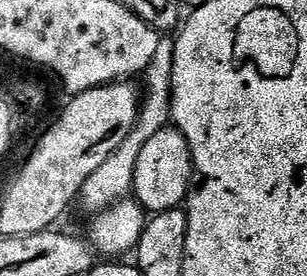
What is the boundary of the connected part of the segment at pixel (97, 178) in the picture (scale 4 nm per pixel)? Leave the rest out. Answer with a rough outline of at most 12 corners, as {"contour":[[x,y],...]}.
{"contour":[[171,65],[149,69],[142,115],[119,149],[83,184],[90,214],[126,200],[141,148],[171,111]]}

